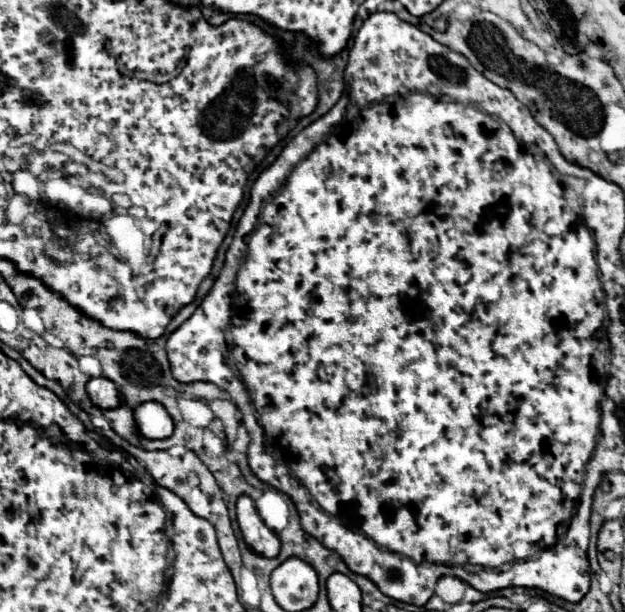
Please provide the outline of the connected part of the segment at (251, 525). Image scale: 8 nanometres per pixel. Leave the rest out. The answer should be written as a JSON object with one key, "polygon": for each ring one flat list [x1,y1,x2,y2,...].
{"polygon":[[243,495,237,501,237,521,243,533,245,543,259,555,265,555,269,559,277,557,281,551,281,541,275,535,275,531,271,531,263,519,259,519,257,507,253,503,251,497]]}

